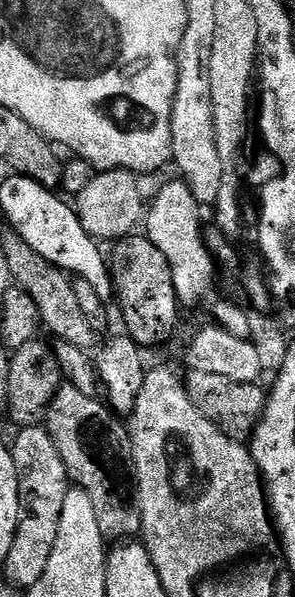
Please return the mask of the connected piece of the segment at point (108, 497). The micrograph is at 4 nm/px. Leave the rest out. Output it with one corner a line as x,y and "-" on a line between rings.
63,384
56,392
52,404
48,404
44,419
44,428
52,436
52,444
56,444
56,452
60,452
60,460
64,460
67,479
77,489
88,492
92,499
92,508
96,508
96,521
100,524
100,532
107,540
130,540
142,533
142,517
137,497
132,496
132,463
128,453
128,434
109,405
103,404
95,396
84,396
80,388
72,388

